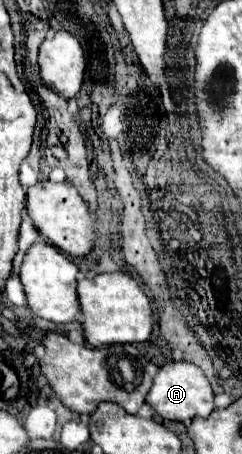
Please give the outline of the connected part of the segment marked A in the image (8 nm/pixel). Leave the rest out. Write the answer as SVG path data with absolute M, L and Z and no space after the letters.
M168 362L154 378L154 386L146 396L146 402L164 418L176 422L188 422L194 416L210 416L214 410L214 392L200 368L190 362Z

